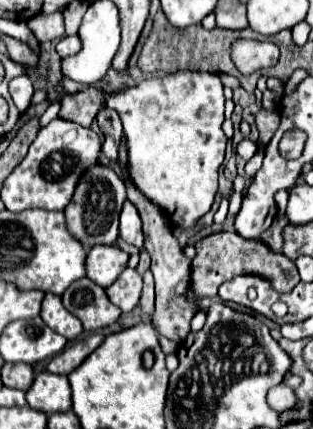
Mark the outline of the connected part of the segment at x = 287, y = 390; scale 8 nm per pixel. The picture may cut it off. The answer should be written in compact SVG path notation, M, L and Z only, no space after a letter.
M277 385L269 391L267 395L267 403L271 407L275 407L275 411L285 411L289 409L291 405L295 405L295 393L291 391L291 387L285 387L285 385Z

